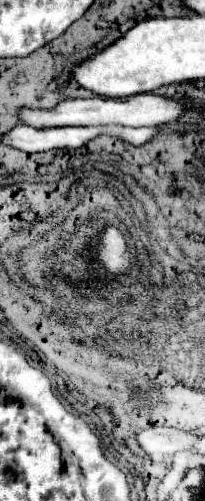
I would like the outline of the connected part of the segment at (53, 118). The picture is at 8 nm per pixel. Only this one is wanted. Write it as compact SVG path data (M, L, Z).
M137 94L125 100L115 100L115 98L101 98L95 96L91 100L63 100L57 106L43 110L43 108L19 108L17 110L17 120L27 126L161 126L167 122L177 120L185 112L185 104L181 100L173 98L163 98L157 94Z

